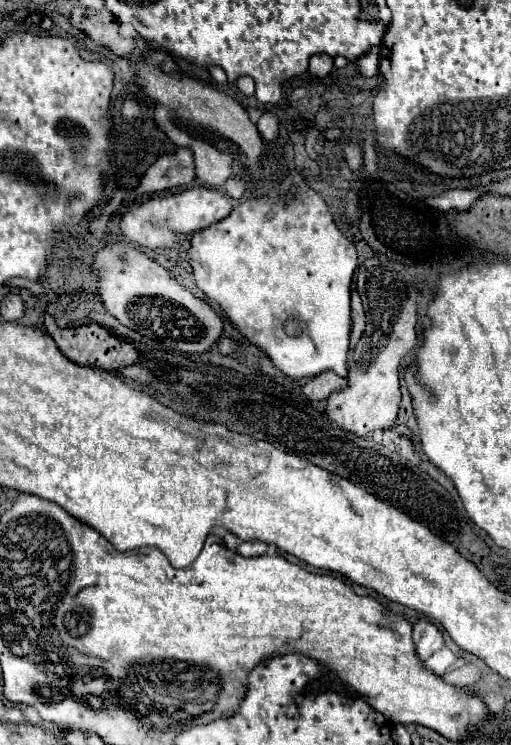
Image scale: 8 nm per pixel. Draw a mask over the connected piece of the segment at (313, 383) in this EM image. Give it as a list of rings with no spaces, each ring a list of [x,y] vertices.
[[[328,371],[328,373],[320,373],[316,377],[312,377],[304,387],[302,393],[310,399],[310,401],[324,401],[330,397],[330,393],[334,391],[342,391],[348,387],[348,381],[338,377],[336,373]]]

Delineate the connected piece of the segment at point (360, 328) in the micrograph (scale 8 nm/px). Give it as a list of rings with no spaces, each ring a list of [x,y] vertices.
[[[352,285],[352,341],[350,341],[352,347],[360,341],[360,337],[364,335],[364,329],[366,329],[366,315],[364,315],[358,291]]]

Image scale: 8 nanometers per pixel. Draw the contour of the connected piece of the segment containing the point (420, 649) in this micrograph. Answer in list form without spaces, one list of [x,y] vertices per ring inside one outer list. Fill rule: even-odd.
[[[420,619],[416,625],[414,625],[414,645],[416,645],[416,655],[424,661],[428,659],[434,651],[442,649],[444,647],[444,637],[442,633],[438,631],[436,625],[432,625],[430,621],[426,619]]]

